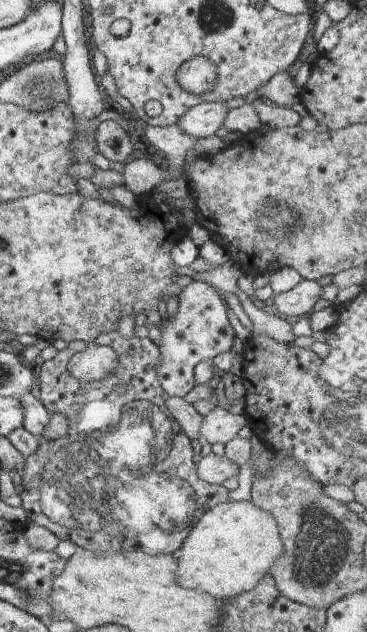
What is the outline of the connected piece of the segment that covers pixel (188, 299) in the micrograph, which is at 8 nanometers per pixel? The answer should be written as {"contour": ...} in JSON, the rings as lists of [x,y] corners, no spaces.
{"contour":[[[195,280],[183,289],[175,317],[160,325],[162,358],[156,372],[169,397],[183,398],[193,389],[193,369],[199,362],[211,362],[215,356],[231,351],[235,333],[227,317],[227,308],[219,289],[210,283]]]}

